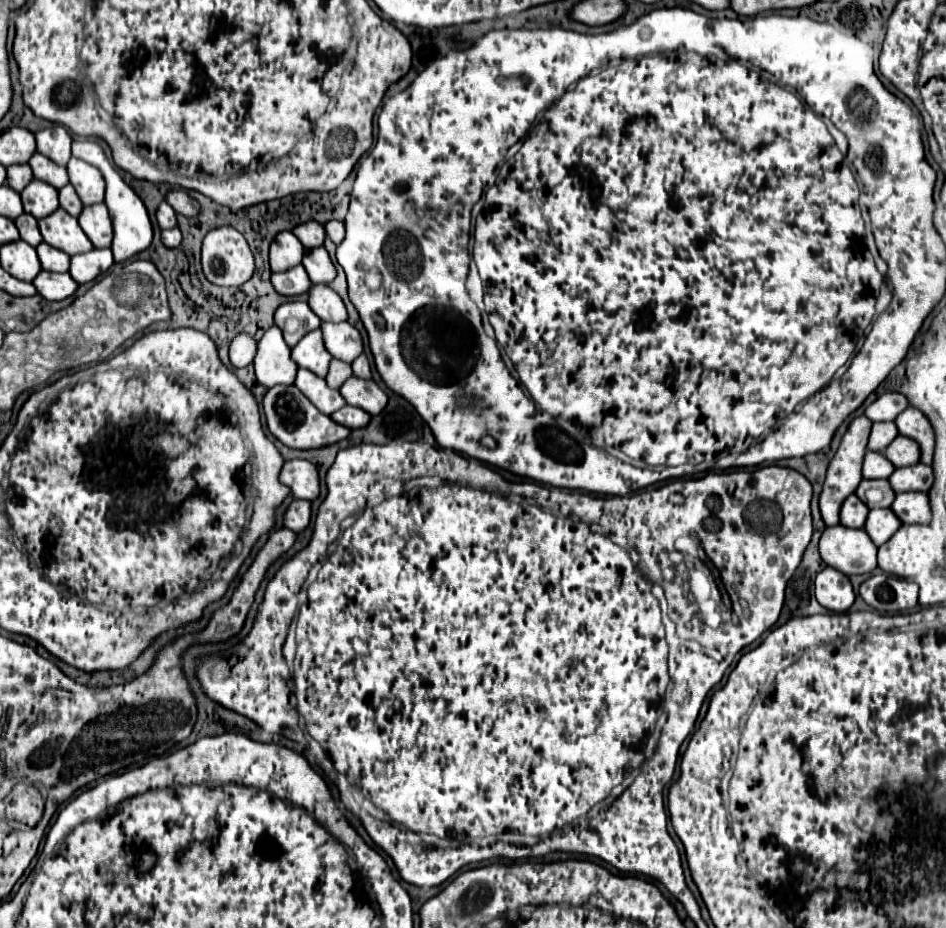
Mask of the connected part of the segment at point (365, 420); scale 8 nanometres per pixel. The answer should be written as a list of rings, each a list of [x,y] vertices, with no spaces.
[[[343,406],[341,410],[337,410],[333,416],[331,416],[335,422],[351,428],[351,430],[357,430],[357,428],[363,428],[369,424],[371,416],[361,410],[361,408],[355,408],[355,406]]]

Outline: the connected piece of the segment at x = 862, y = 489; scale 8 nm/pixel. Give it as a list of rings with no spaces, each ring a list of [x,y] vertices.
[[[863,480],[855,494],[867,504],[869,512],[877,510],[877,508],[890,508],[895,500],[895,492],[887,480]]]

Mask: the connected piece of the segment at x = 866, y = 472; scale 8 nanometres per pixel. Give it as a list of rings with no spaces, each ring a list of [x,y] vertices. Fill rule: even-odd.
[[[867,452],[863,460],[863,478],[889,478],[895,466],[881,452]]]

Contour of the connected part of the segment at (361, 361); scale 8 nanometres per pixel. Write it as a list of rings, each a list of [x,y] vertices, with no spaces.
[[[361,354],[351,366],[353,366],[353,376],[363,378],[363,380],[369,380],[371,378],[371,368],[369,368],[369,362],[367,362],[367,356],[365,354]]]

